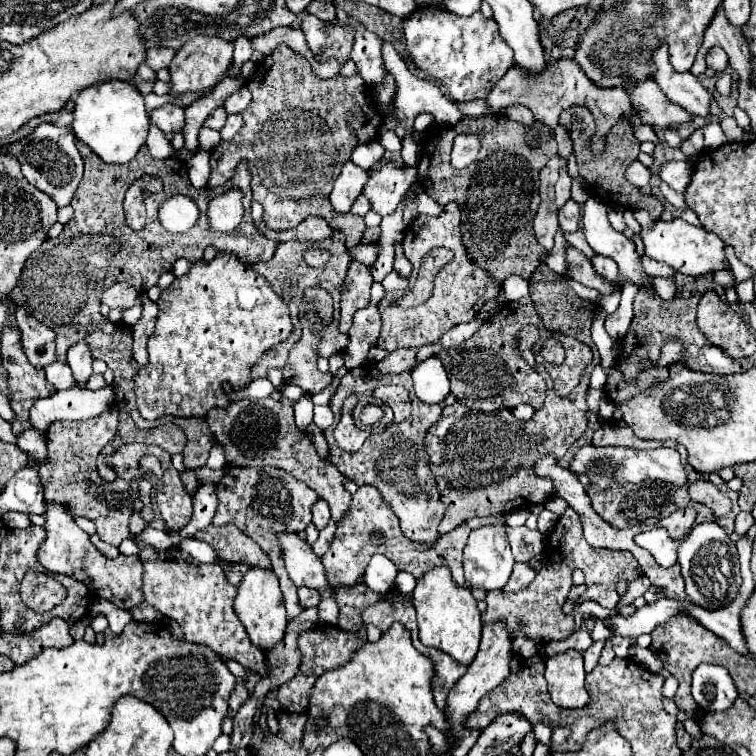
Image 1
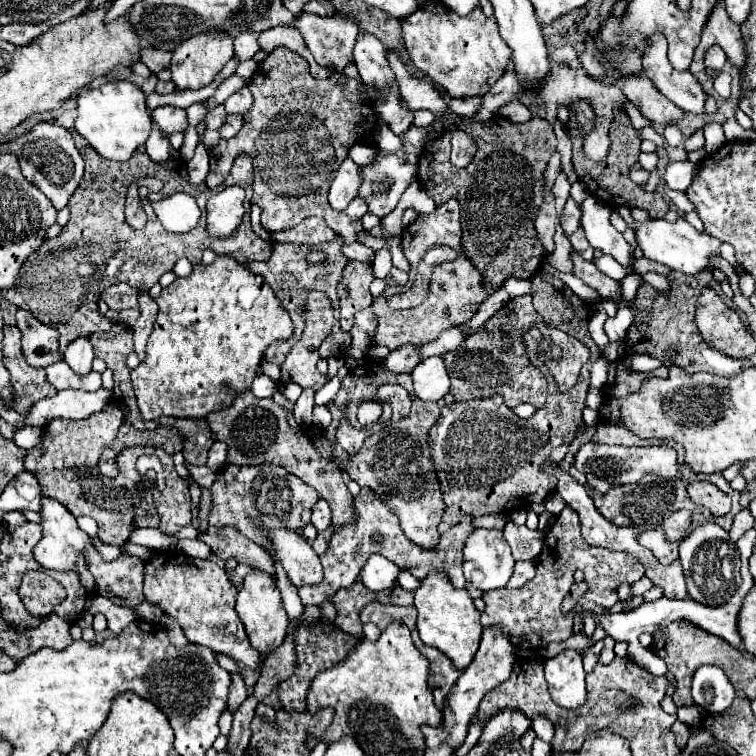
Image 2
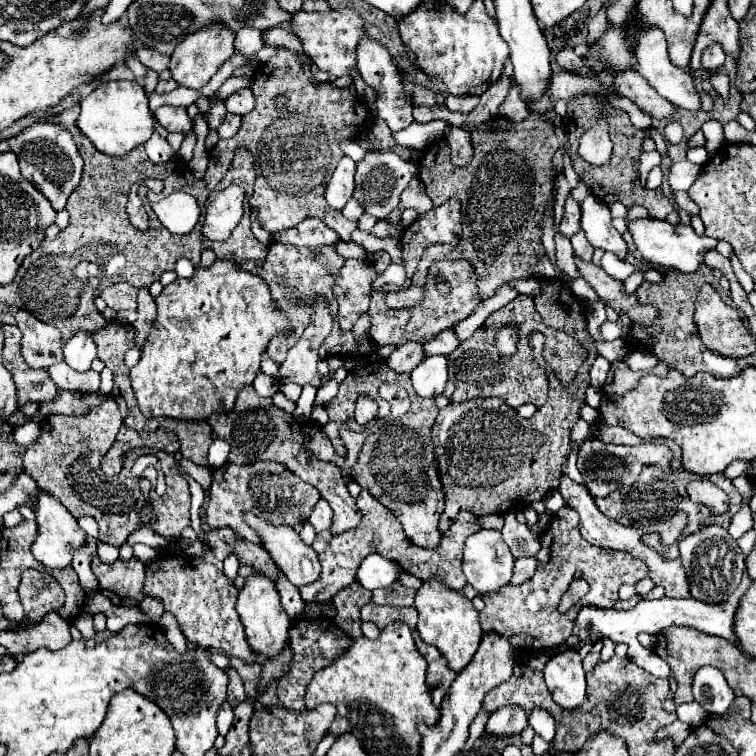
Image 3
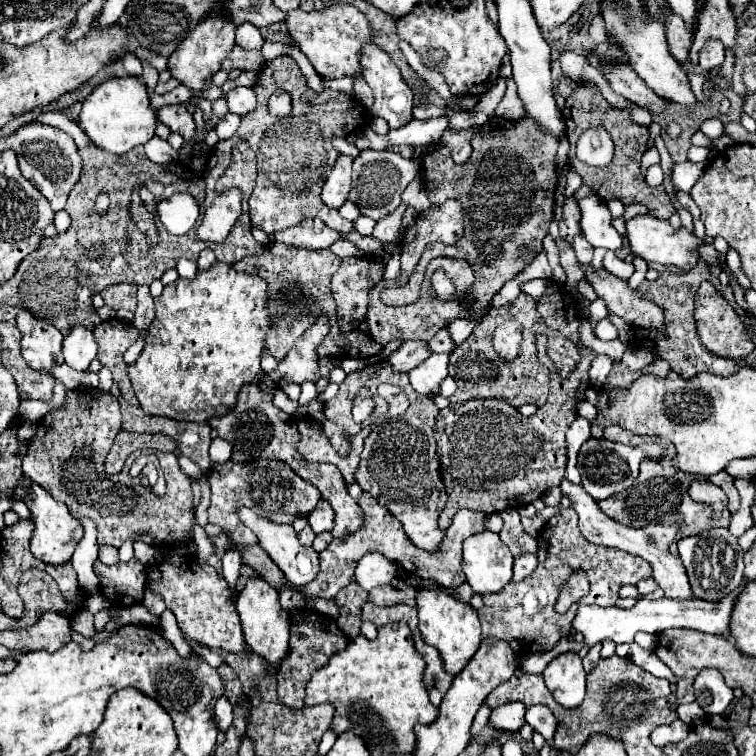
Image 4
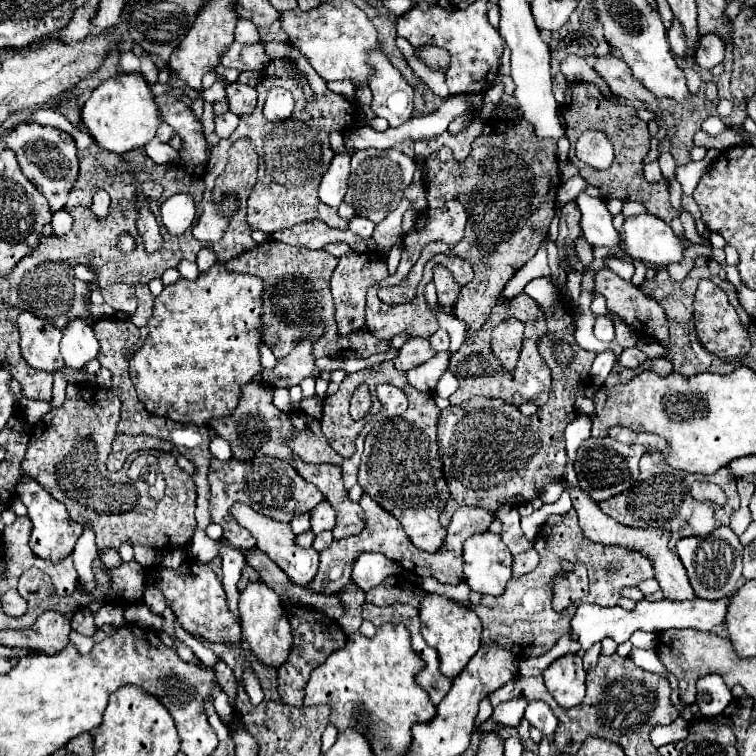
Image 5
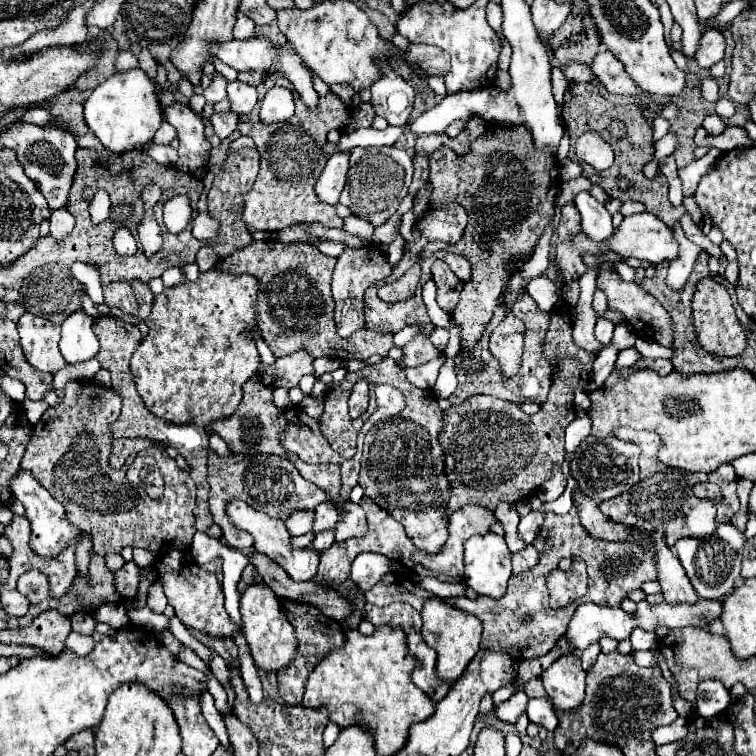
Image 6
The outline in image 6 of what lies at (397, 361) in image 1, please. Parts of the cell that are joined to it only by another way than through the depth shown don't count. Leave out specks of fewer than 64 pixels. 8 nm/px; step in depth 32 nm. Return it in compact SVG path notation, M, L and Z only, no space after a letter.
M416 336L402 348L402 360L398 364L400 364L400 368L412 368L412 366L426 364L426 362L438 358L440 354L442 352L432 346L428 336Z

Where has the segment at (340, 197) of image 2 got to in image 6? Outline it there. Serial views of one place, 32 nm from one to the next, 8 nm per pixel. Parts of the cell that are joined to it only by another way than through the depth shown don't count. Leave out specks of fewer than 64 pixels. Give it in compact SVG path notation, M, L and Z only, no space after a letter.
M336 152L330 156L322 176L316 182L316 194L322 202L336 206L340 192L344 190L346 184L346 174L348 174L348 152Z

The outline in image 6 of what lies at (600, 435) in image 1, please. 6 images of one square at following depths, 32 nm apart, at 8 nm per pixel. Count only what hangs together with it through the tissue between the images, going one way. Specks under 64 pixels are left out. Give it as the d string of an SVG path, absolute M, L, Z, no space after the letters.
M619 427L614 430L616 438L624 442L634 442L641 447L640 456L640 482L634 484L628 492L610 498L606 502L600 502L600 510L612 518L614 522L626 524L626 526L636 526L642 530L662 530L668 536L668 546L672 546L678 538L694 536L694 538L706 538L714 534L718 528L716 524L716 514L718 514L718 502L710 500L700 500L690 494L692 486L696 482L714 482L722 488L724 492L724 502L728 504L728 518L734 516L740 508L738 496L736 496L736 482L738 476L734 474L734 468L730 464L720 466L712 474L690 474L686 470L670 470L661 462L658 462L658 450L662 445L661 438L654 432L632 430L630 427Z

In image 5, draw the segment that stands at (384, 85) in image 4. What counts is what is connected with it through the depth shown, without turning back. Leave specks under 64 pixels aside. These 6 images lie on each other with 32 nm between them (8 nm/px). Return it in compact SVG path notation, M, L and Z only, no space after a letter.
M370 50L366 64L372 68L368 86L372 90L372 110L376 116L388 120L390 126L402 126L412 118L414 90L392 66L382 50Z

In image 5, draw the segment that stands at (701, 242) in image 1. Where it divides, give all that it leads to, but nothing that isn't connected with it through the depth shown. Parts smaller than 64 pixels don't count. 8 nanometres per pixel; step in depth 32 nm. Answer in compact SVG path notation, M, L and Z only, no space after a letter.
M640 214L624 220L624 232L620 234L622 246L630 258L640 258L648 264L668 266L682 262L684 248L692 244L686 236L676 236L664 220L652 214Z

